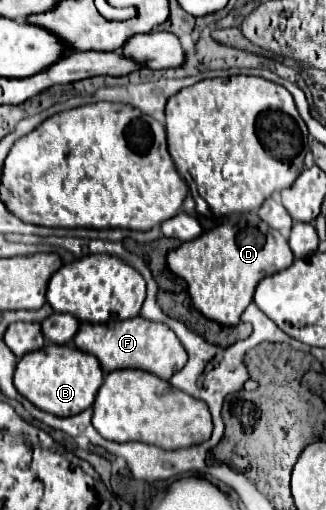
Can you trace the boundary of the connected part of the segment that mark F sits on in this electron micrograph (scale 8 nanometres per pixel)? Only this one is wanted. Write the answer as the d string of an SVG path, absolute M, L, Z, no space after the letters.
M141 316L129 318L129 320L117 320L117 322L107 322L107 324L81 324L79 332L75 334L73 340L75 348L81 352L93 354L99 358L99 364L103 372L113 372L119 368L139 368L147 370L161 380L169 380L175 372L179 372L185 362L187 362L187 352L179 338L159 322L145 320Z

